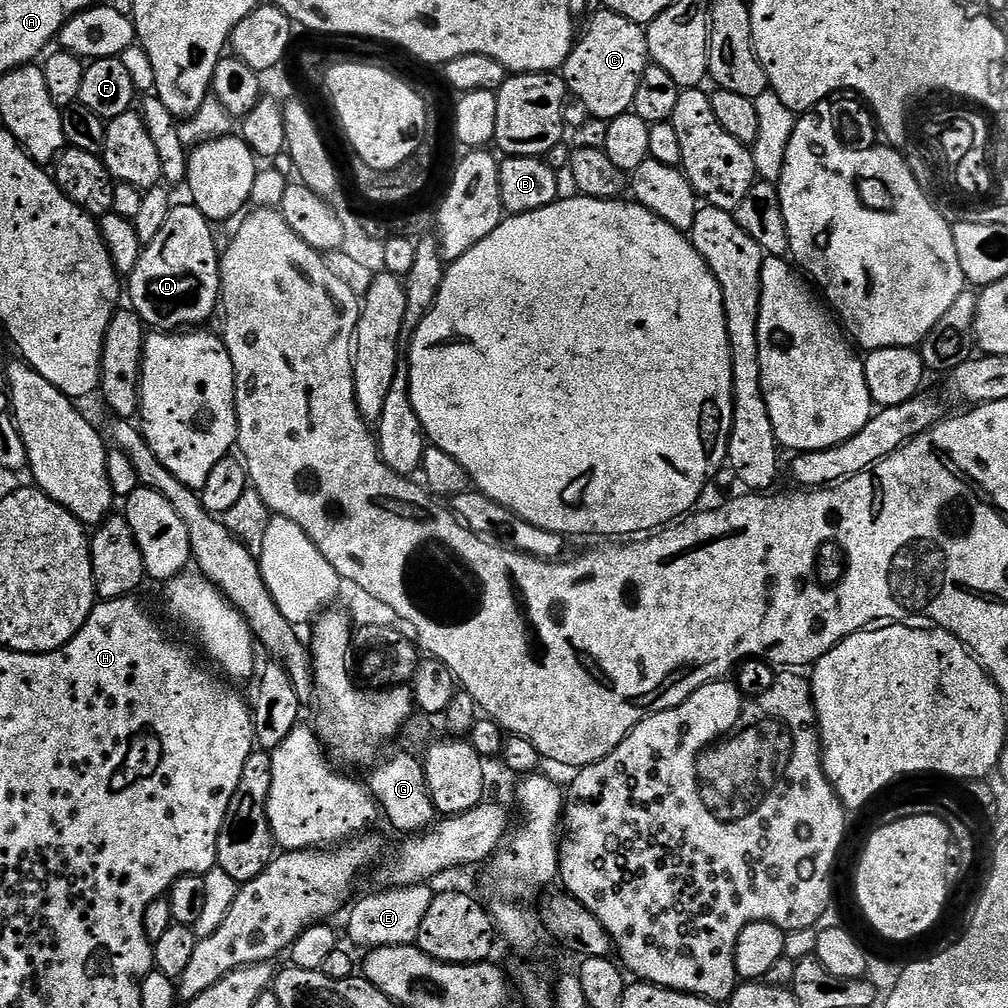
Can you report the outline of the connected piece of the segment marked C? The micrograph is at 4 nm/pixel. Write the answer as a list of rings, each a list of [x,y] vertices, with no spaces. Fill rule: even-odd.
[[[599,11],[589,18],[585,28],[583,25],[571,54],[566,58],[562,75],[569,93],[580,99],[589,117],[610,121],[623,112],[632,111],[638,82],[642,82],[642,74],[650,63],[648,34],[630,18],[622,18],[622,14]]]

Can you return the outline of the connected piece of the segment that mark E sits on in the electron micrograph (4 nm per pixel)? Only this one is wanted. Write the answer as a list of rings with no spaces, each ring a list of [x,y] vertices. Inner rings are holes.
[[[427,883],[405,888],[384,888],[379,890],[380,892],[372,892],[369,896],[362,897],[360,901],[357,899],[347,913],[347,916],[349,915],[346,920],[348,940],[364,948],[363,950],[399,944],[416,944],[422,918],[426,918],[426,910],[430,910],[430,902],[434,895],[433,889],[428,888],[431,887]]]

